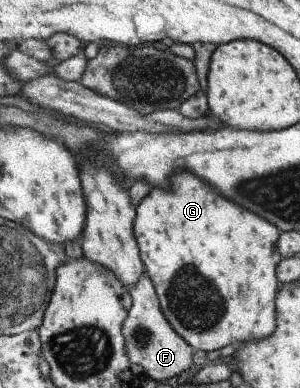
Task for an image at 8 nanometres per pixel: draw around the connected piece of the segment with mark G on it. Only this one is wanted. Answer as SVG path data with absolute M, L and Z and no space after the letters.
M179 170L171 176L169 188L153 188L136 207L134 236L165 320L195 352L220 351L238 342L269 338L275 332L275 296L279 292L275 268L281 258L277 250L279 230L271 222L217 194L195 174Z

